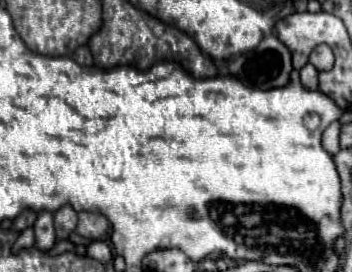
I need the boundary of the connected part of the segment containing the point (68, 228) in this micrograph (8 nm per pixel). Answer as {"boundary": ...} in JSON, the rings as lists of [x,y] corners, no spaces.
{"boundary":[[[71,205],[61,207],[55,211],[55,231],[57,239],[65,239],[69,233],[73,233],[77,227],[77,211]]]}

